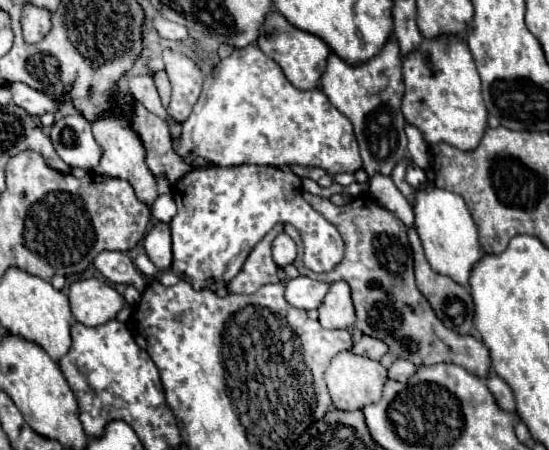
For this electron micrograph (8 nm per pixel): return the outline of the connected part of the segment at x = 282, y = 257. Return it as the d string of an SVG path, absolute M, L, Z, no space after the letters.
M287 233L277 235L277 239L273 241L273 261L275 261L279 267L285 267L285 265L293 263L295 257L297 257L295 241L293 241Z

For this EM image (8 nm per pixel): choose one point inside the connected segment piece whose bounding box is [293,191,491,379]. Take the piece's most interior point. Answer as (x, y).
(378, 265)

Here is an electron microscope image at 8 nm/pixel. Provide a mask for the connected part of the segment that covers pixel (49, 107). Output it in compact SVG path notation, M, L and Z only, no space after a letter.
M13 83L11 87L11 93L13 93L13 103L19 105L21 109L25 109L29 115L43 115L43 113L55 113L59 103L51 97L51 95L45 95L45 93L39 93L35 89L31 89L29 85L25 83Z

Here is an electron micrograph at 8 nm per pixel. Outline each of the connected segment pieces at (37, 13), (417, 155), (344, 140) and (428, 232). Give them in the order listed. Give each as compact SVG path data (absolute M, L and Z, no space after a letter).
M25 5L21 25L25 43L39 43L51 31L51 15L43 8Z
M405 125L405 133L409 137L409 157L411 157L411 161L421 169L429 169L429 147L423 141L419 129L413 127L413 125Z
M257 45L245 49L233 49L233 53L217 63L211 75L205 77L203 91L199 101L193 107L193 113L183 121L181 141L175 145L175 151L191 163L195 157L205 157L213 165L231 167L231 165L309 165L321 167L329 175L337 173L355 173L361 169L359 147L353 137L351 121L339 113L327 99L321 89L299 91L295 89L281 67L269 59Z
M439 187L431 189L429 193L419 191L413 211L415 211L415 229L421 237L425 257L429 259L429 265L433 267L433 271L441 271L441 275L449 275L455 283L467 285L469 283L469 271L473 271L473 263L477 263L477 259L481 259L481 255L485 255L485 253L481 251L481 243L477 239L477 225L473 223L473 215L469 215L469 209L467 209L465 201L461 199L461 195L439 189Z

